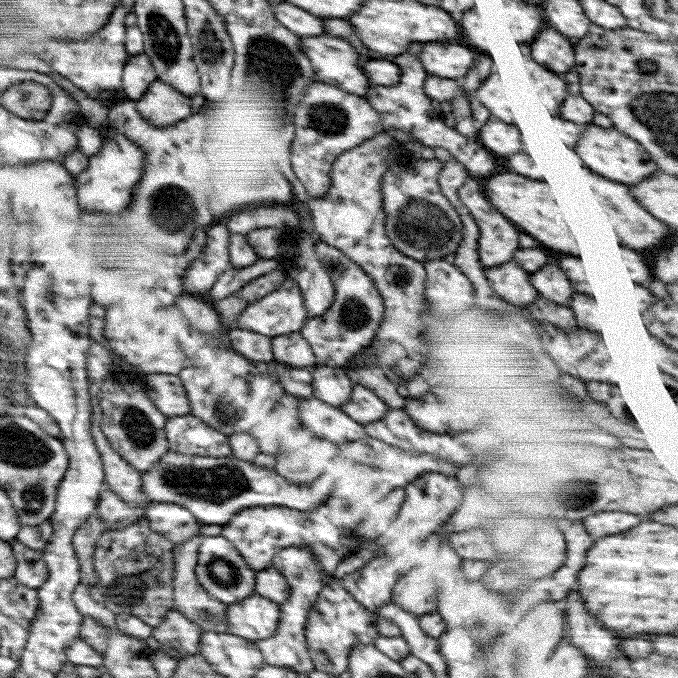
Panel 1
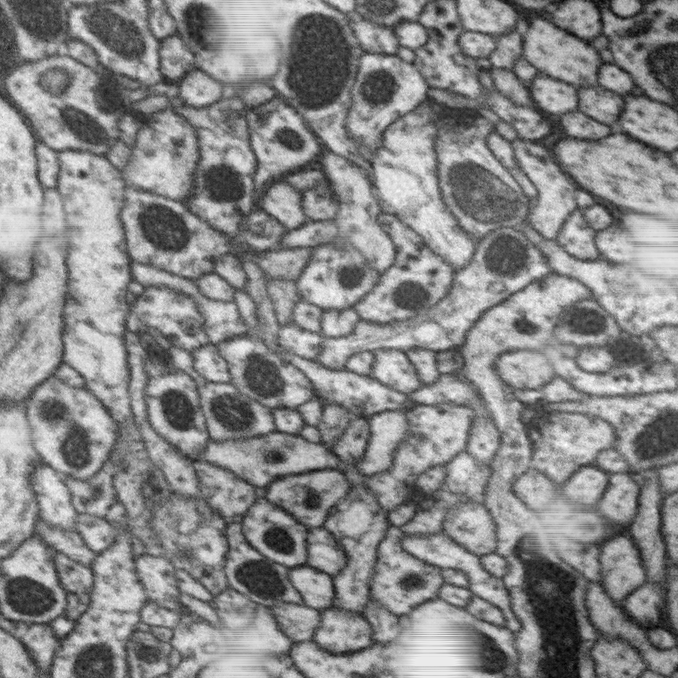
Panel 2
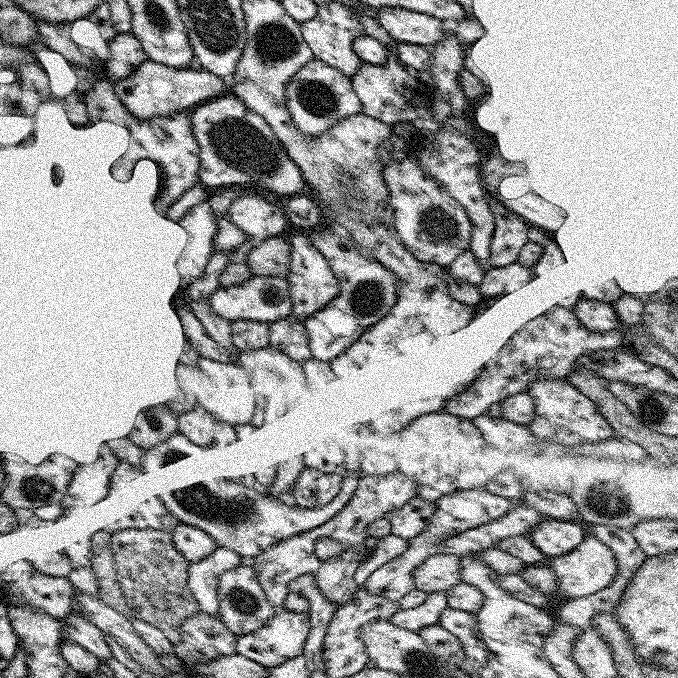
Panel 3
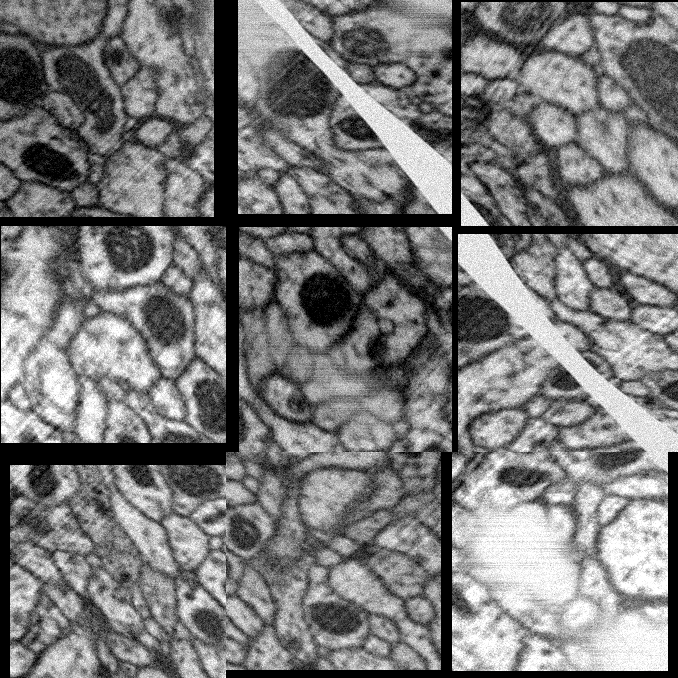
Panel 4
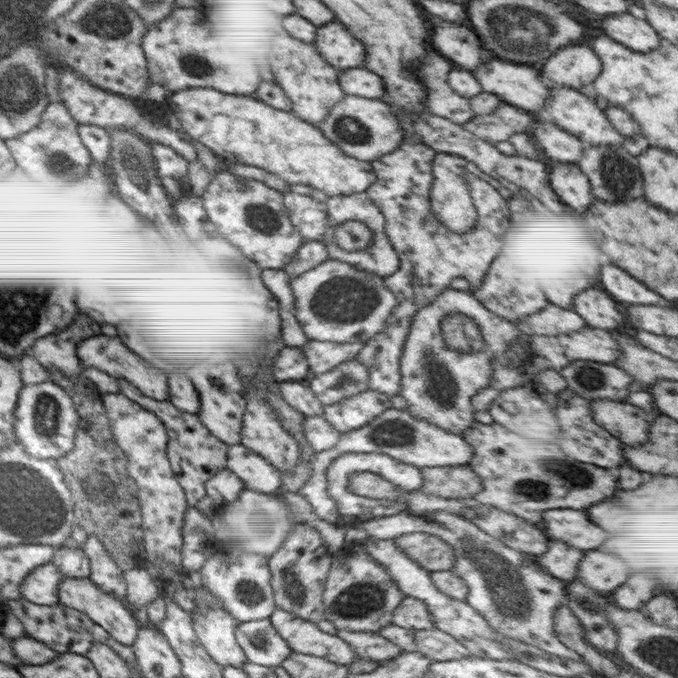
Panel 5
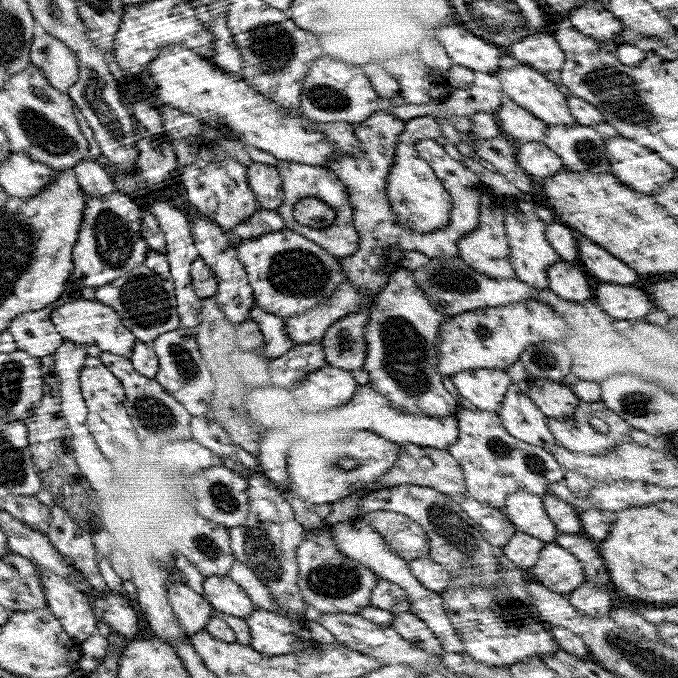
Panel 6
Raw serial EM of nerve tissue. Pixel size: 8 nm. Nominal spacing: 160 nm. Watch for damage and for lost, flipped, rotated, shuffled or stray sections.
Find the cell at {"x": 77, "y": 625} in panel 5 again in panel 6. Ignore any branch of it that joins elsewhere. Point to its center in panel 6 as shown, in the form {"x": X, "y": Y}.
{"x": 15, "y": 584}

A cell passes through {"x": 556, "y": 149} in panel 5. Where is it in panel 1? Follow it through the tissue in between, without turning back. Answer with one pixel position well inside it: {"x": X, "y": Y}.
{"x": 504, "y": 139}

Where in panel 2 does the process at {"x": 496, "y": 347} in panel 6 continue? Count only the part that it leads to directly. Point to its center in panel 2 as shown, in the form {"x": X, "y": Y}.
{"x": 549, "y": 598}

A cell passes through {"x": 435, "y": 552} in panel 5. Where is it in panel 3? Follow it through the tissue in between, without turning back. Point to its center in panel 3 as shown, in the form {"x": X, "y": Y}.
{"x": 439, "y": 572}

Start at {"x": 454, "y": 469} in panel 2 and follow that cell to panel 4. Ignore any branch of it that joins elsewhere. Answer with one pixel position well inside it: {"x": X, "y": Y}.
{"x": 407, "y": 536}

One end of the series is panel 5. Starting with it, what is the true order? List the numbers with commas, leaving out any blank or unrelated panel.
5, 6, 4, 2, 1, 3

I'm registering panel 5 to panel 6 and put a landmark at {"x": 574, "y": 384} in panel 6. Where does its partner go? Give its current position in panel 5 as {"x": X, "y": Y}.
{"x": 621, "y": 396}

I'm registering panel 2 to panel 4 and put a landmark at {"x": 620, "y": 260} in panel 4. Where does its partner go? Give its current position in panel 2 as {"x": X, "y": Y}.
{"x": 625, "y": 199}

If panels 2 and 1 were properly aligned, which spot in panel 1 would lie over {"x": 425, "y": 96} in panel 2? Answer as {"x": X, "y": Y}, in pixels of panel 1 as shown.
{"x": 386, "y": 135}

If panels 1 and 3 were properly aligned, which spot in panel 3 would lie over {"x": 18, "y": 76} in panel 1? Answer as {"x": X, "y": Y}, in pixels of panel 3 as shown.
{"x": 2, "y": 43}

